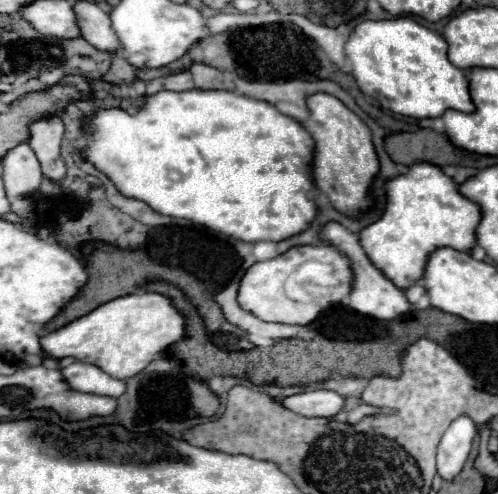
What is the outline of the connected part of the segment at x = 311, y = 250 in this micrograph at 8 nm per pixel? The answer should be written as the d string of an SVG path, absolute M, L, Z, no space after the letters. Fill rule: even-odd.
M296 246L286 254L254 264L242 278L238 302L266 322L290 326L312 324L326 308L342 302L354 288L350 258L334 246Z

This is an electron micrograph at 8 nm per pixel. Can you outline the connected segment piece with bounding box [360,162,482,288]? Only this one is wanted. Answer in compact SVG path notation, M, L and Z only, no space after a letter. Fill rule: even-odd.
M428 162L410 166L406 174L388 182L386 196L388 206L384 216L360 232L360 244L372 264L398 288L410 288L424 276L428 258L436 248L450 246L460 252L470 252L476 246L476 228L482 220L480 206L462 196L456 182L438 166Z

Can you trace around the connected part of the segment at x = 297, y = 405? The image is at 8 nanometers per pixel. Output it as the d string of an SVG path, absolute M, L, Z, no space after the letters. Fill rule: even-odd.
M314 390L314 392L304 392L304 394L290 396L290 398L282 398L282 404L302 416L334 418L338 412L344 410L346 398L330 390Z

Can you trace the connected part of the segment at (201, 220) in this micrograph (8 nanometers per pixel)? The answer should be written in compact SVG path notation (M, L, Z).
M164 90L148 96L144 106L132 114L118 108L96 112L88 138L92 144L82 150L86 160L108 174L124 196L138 198L160 214L186 218L244 242L286 240L304 232L318 216L318 204L310 198L314 138L298 120L282 114L270 102L226 90Z

